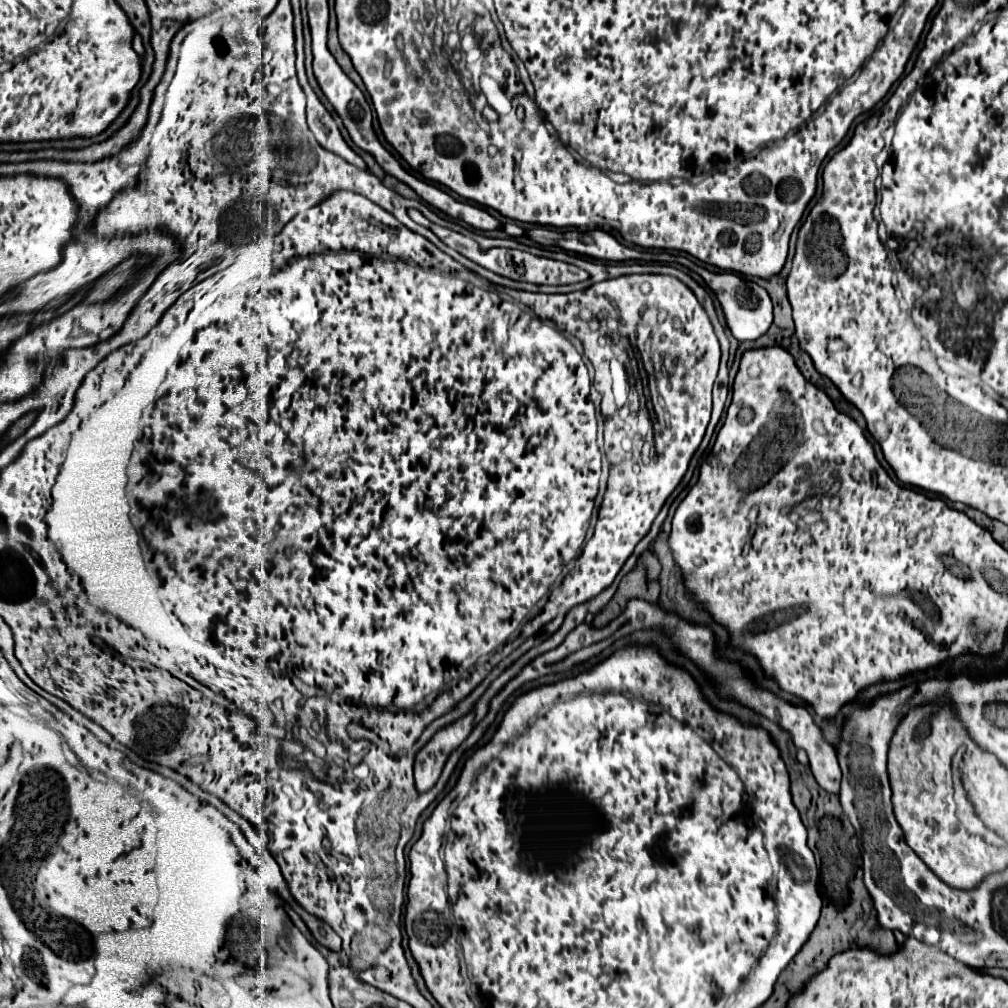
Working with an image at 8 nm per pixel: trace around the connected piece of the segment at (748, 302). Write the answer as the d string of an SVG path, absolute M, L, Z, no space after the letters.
M706 269L706 285L716 293L716 297L724 309L726 323L738 341L756 341L770 329L772 301L768 297L766 289L762 289L758 283L754 283L746 277L740 277L736 273L712 273Z

